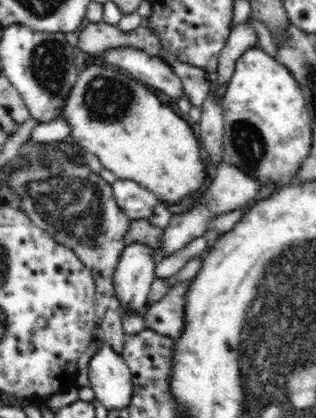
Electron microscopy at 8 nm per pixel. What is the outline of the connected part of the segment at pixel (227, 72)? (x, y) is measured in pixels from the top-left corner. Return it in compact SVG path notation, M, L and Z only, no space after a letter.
M249 18L230 30L228 39L219 55L218 67L211 81L213 85L227 84L235 70L237 59L252 46L257 45L257 37L253 27L249 25Z

